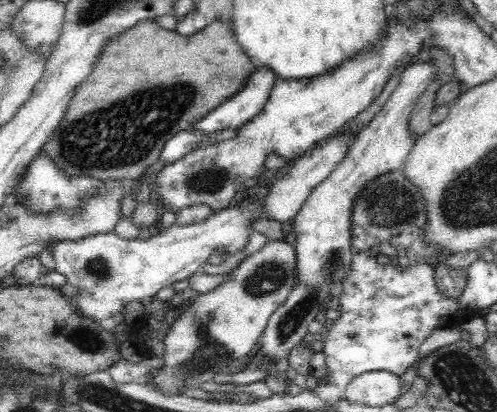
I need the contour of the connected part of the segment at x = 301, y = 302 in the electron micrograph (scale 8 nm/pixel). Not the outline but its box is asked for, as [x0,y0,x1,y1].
[254,62,437,366]

